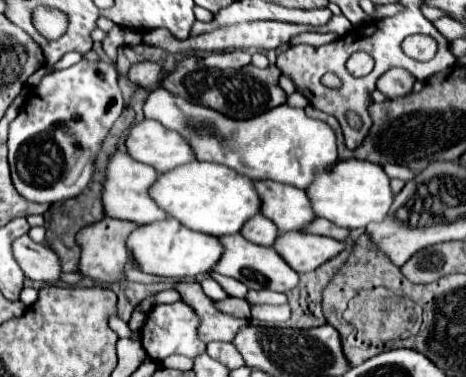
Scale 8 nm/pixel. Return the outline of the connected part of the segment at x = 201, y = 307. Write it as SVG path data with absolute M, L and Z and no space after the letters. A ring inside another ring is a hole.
M178 282L174 290L180 292L182 302L186 302L196 316L200 318L198 326L198 338L202 342L212 342L212 340L224 340L232 342L234 336L238 334L240 328L248 326L246 318L236 318L232 314L224 314L214 306L214 300L208 298L198 282Z

